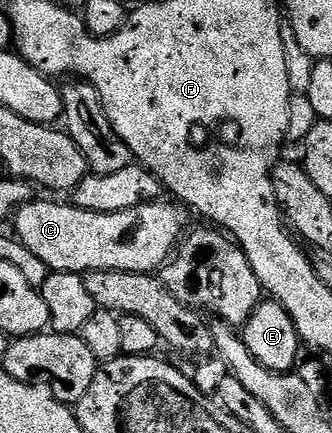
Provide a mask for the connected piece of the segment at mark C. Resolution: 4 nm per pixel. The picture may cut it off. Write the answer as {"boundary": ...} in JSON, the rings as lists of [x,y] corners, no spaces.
{"boundary":[[[30,201],[17,208],[16,238],[54,271],[144,271],[164,268],[186,234],[186,212],[176,202],[144,203],[119,213],[91,213],[72,205]]]}

